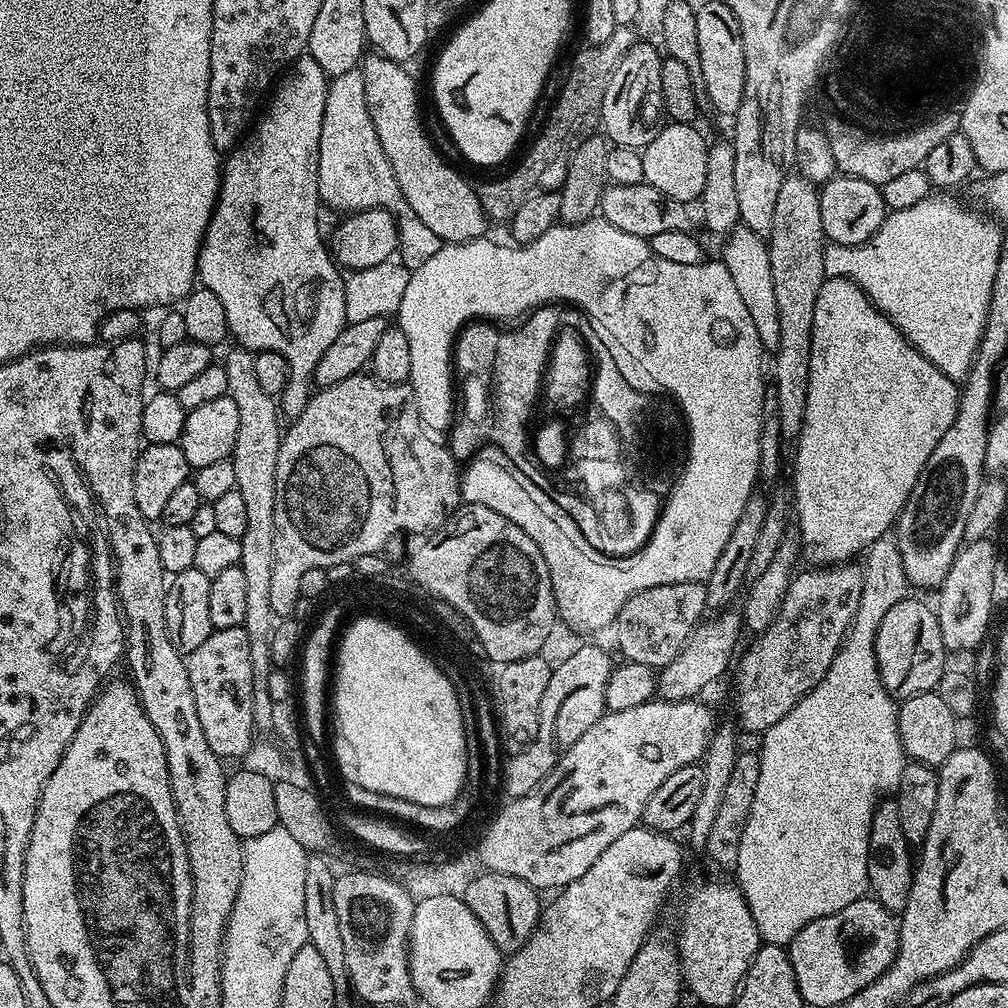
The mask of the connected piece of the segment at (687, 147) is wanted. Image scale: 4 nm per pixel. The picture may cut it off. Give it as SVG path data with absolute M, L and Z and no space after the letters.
M668 122L656 133L655 138L641 151L644 183L662 190L675 200L699 201L702 186L706 186L706 158L710 147L695 123L677 124Z

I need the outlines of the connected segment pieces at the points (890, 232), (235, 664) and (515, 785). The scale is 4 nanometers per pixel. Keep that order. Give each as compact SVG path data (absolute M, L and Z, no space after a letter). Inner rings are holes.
M929 194L922 202L918 202L917 204L905 203L903 206L900 206L904 208L898 209L897 212L889 211L887 215L885 215L880 229L866 242L862 242L858 246L842 246L841 244L829 243L824 249L824 275L825 277L844 276L848 280L853 280L854 283L872 299L872 305L874 305L882 315L929 360L929 362L934 366L938 366L938 370L942 370L942 374L946 374L946 378L963 382L968 379L968 371L972 368L972 361L975 360L976 352L980 349L980 339L984 333L986 318L990 310L990 298L992 297L994 276L998 274L998 258L1002 250L1002 238L1005 233L1000 229L1001 225L997 223L997 221L981 214L979 211L973 210L967 203L964 203L965 205L959 204L952 196L955 195Z
M242 626L213 630L198 650L187 653L186 663L194 710L198 710L198 722L202 722L202 734L206 734L210 750L221 761L239 761L254 744L253 671L246 630Z
M584 644L581 648L574 649L560 665L557 663L553 667L550 683L546 686L546 694L542 694L542 710L538 718L538 734L534 742L530 742L530 746L526 746L524 752L507 757L508 765L504 768L504 788L509 792L507 794L509 797L525 796L533 792L547 778L550 770L554 770L562 754L566 754L566 750L570 750L570 746L574 746L574 742L578 742L578 738L582 738L582 734L586 734L586 730L590 730L590 726L594 726L594 722L598 722L598 718L604 716L608 679L613 667L614 661L596 644Z

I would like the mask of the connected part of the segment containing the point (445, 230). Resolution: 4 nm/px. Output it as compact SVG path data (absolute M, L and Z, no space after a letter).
M372 52L363 57L360 69L365 83L366 104L370 111L370 118L374 124L374 130L378 133L378 140L382 143L383 153L390 162L398 179L399 189L406 198L407 204L414 210L418 218L425 223L434 234L438 234L440 240L445 243L464 243L475 240L485 235L484 227L490 224L487 216L481 208L480 195L452 168L450 168L428 141L424 134L424 128L420 122L418 112L418 92L413 78L403 69L399 61L386 59L380 53Z

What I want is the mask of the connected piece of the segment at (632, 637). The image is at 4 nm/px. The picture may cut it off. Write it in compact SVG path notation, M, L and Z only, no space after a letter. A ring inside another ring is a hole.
M674 582L666 586L654 586L650 590L642 590L634 594L618 610L614 621L616 628L616 644L624 655L625 661L661 670L684 648L698 624L705 619L708 612L706 602L707 583Z

